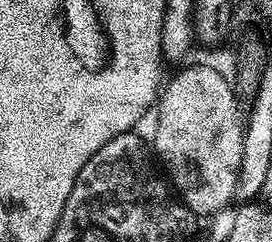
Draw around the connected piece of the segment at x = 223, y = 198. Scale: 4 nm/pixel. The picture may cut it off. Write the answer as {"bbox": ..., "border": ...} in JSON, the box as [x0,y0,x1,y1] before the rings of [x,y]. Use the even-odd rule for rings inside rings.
{"bbox":[151,65,245,216],"border":[[[209,65],[187,67],[169,81],[164,84],[155,107],[157,121],[151,138],[153,151],[162,168],[164,165],[164,174],[183,205],[194,216],[211,215],[234,200],[245,128],[242,118],[239,119],[237,93],[226,77]]]}

